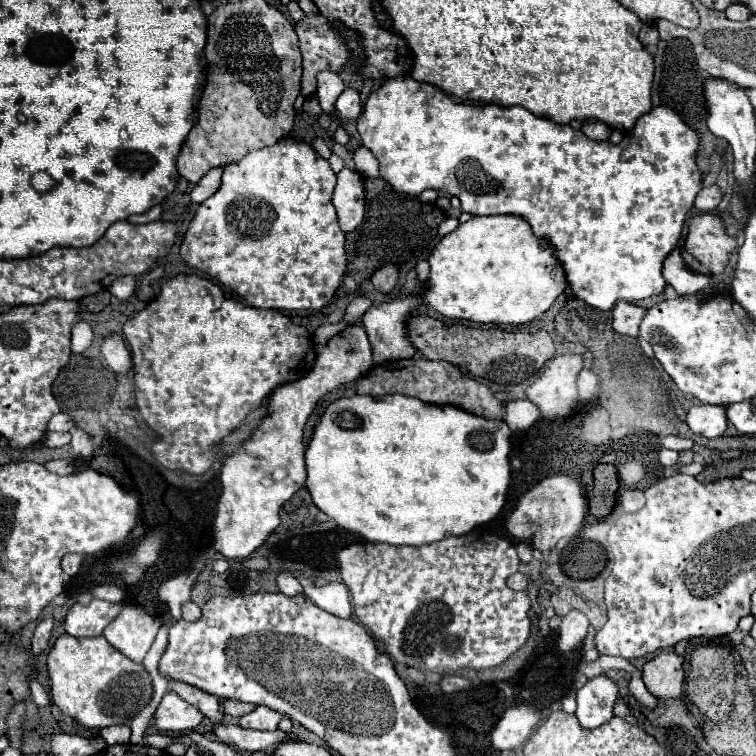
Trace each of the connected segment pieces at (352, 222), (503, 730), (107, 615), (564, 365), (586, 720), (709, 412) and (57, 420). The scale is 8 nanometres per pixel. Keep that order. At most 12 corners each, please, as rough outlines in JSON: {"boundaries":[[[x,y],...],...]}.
{"boundaries":[[[357,170],[337,174],[333,206],[343,232],[365,214],[365,178]],[[531,704],[503,712],[491,730],[499,752],[519,748],[541,722]],[[93,598],[73,604],[65,632],[97,636],[119,614],[121,604]],[[581,354],[555,356],[527,388],[543,418],[579,404]],[[607,676],[577,690],[575,716],[583,728],[611,720],[619,698]],[[693,406],[687,424],[695,434],[719,438],[727,430],[723,406]],[[59,412],[49,420],[51,430],[71,430],[73,418],[69,412]]]}

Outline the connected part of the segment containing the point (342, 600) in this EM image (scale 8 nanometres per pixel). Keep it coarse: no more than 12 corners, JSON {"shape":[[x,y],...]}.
{"shape":[[331,582],[305,590],[319,608],[351,618],[345,584]]}

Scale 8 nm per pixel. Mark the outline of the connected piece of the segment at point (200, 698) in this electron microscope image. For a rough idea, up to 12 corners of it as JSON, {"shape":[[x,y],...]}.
{"shape":[[171,680],[183,700],[195,704],[211,724],[223,718],[219,700],[213,694]]}

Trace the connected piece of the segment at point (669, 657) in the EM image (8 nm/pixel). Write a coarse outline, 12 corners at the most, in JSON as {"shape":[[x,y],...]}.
{"shape":[[661,652],[643,664],[653,696],[679,698],[683,658]]}

